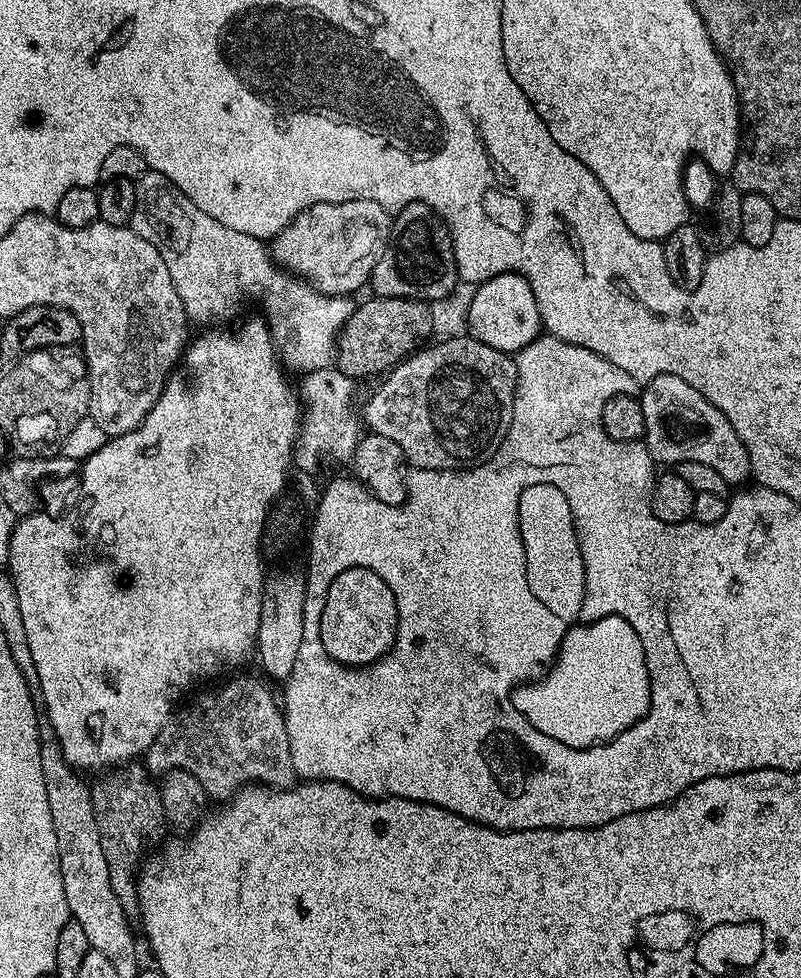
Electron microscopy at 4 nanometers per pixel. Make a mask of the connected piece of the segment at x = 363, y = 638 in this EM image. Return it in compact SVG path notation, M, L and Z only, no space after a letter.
M350 567L338 574L334 582L326 586L325 592L318 632L326 656L352 667L374 663L396 633L392 619L385 619L395 609L390 586L368 567Z

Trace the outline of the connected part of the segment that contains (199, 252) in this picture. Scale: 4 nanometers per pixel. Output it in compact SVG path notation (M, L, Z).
M145 171L136 181L136 201L130 227L146 238L146 242L153 244L158 254L162 254L162 262L166 262L166 270L170 270L170 279L174 281L174 290L178 290L178 298L182 298L182 306L193 325L208 326L213 322L227 321L224 319L243 300L253 300L264 311L263 319L272 333L273 345L285 369L320 372L335 365L336 340L354 307L349 297L327 296L308 281L284 271L272 259L265 241L241 234L239 230L230 230L230 226L222 226L222 222L214 222L210 214L198 210L198 206L194 206L194 202L190 202L190 198L186 198L186 194L182 194L182 190L173 186L161 172Z

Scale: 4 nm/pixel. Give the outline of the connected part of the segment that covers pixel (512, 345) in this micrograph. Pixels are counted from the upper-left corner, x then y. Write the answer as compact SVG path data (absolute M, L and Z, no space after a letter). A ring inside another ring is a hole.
M516 272L498 274L485 284L475 285L467 307L467 331L478 342L494 346L494 350L499 352L509 354L520 352L541 335L542 321L538 314L538 302L534 298L534 290L530 290L530 282L526 282L526 278Z

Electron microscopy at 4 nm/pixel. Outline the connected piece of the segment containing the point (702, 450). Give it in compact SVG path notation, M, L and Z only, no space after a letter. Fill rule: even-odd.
M658 374L643 385L638 399L642 406L642 418L644 419L642 443L648 447L648 453L652 455L653 461L657 465L675 466L682 462L702 462L705 466L718 470L718 474L722 474L722 478L730 486L743 485L745 483L743 480L752 476L750 458L742 438L738 438L734 426L730 426L726 414L722 414L722 410L718 410L718 406L711 404L705 396L698 394L698 390L694 390L694 386L690 386L690 382L686 382L674 374Z

